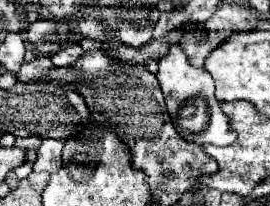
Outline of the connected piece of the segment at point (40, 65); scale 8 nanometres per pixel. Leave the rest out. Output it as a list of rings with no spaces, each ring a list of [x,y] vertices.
[[[35,57],[35,61],[31,63],[21,63],[21,69],[17,73],[17,81],[19,83],[35,83],[35,81],[43,81],[45,83],[45,75],[47,71],[53,71],[55,65],[51,63],[51,57]]]

